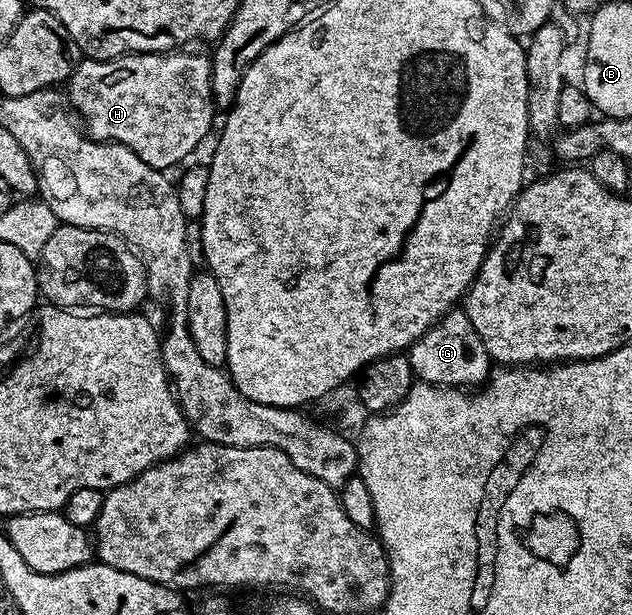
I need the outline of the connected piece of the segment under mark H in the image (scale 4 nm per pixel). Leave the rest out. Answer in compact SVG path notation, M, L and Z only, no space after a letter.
M175 49L165 53L131 53L121 55L119 59L83 58L70 75L68 80L69 87L70 103L82 114L83 120L81 119L81 122L84 124L85 134L89 135L91 139L98 140L99 143L119 143L124 145L128 149L132 149L132 153L136 153L136 157L140 157L140 161L159 169L170 169L166 167L174 167L181 159L188 158L205 141L206 134L209 133L210 126L214 123L214 114L216 114L214 98L212 97L212 81L210 80L210 55L206 53L197 55L194 49Z

